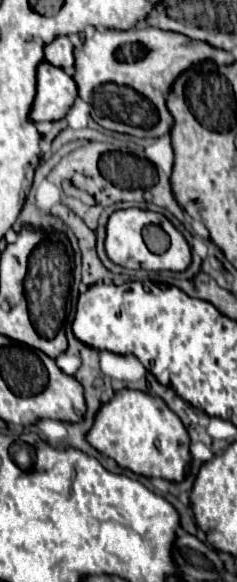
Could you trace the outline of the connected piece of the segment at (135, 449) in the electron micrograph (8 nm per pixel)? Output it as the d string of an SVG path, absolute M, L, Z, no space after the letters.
M120 390L108 404L102 404L86 440L98 452L114 458L118 466L146 478L182 482L192 458L190 436L180 418L166 406L162 398L138 390Z

